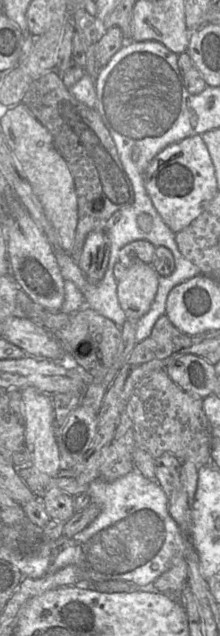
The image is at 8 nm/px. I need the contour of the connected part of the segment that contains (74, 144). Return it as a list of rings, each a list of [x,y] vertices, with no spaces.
[[[51,70],[32,81],[21,103],[50,132],[54,146],[72,176],[77,199],[77,223],[69,254],[74,262],[78,262],[86,236],[93,231],[105,231],[110,217],[133,203],[132,184],[99,113],[78,101],[63,84],[58,72]]]

